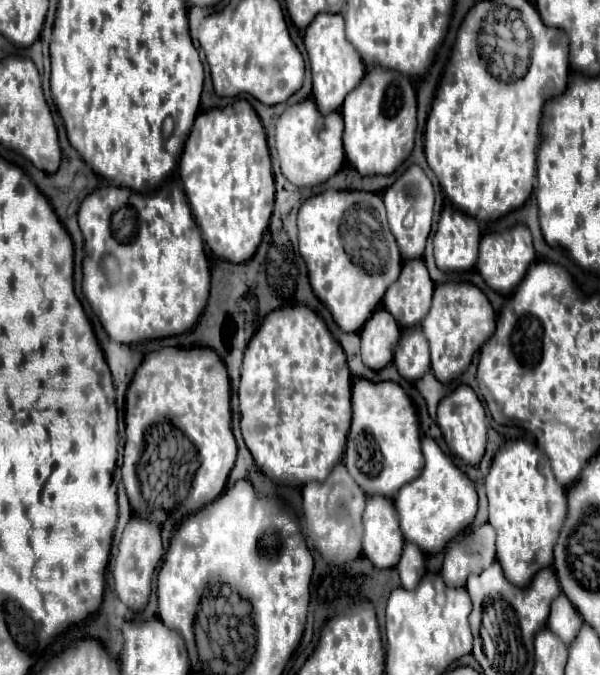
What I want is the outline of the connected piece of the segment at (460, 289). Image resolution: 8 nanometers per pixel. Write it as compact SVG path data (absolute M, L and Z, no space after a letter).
M443 283L435 287L433 307L421 323L431 345L431 371L441 383L455 381L469 367L483 341L495 333L495 311L487 297L471 283Z

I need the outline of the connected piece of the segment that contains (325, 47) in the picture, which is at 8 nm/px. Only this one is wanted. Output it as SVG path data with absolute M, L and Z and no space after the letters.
M319 13L313 23L305 31L305 47L311 61L311 75L313 75L313 101L317 109L327 115L341 109L345 95L359 85L365 75L365 65L355 51L355 47L345 39L345 21L343 15Z

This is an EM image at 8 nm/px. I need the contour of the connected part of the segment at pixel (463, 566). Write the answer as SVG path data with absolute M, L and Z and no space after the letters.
M489 523L483 527L469 527L447 545L441 577L451 587L465 587L467 577L471 573L481 573L483 569L487 569L491 561L495 561L495 529Z

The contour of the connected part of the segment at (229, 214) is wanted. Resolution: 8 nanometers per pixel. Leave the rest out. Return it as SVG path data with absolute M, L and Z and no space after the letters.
M245 99L225 109L211 109L197 115L181 155L179 175L207 247L219 259L231 263L249 261L273 213L275 181L265 129Z

